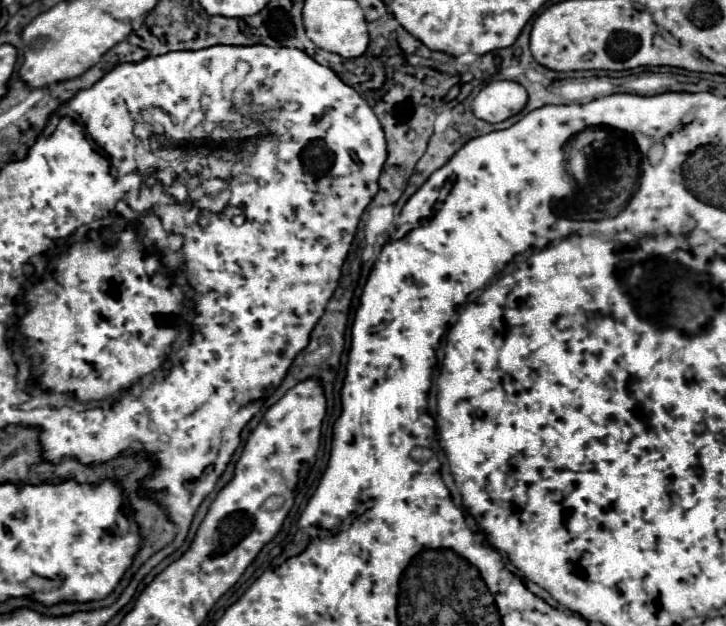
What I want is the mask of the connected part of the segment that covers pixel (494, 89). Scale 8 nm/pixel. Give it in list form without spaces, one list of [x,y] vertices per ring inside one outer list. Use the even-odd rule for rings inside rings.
[[[491,81],[473,99],[473,113],[489,123],[517,115],[527,103],[527,91],[515,81]]]

